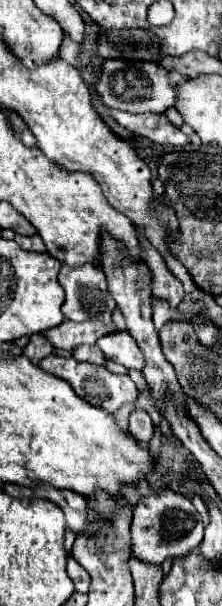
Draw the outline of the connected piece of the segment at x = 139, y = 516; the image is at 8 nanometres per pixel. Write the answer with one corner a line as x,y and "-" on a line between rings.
162,491
142,497
132,519
132,555
144,563
162,565
166,559
184,559
202,541
202,529
192,531
192,501
184,495

